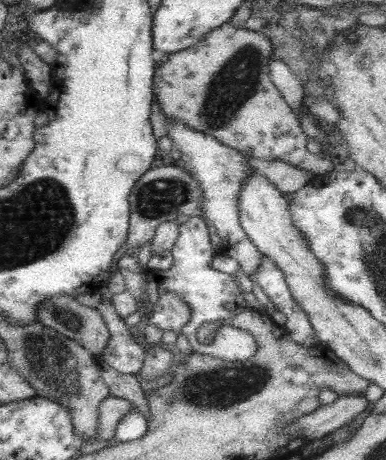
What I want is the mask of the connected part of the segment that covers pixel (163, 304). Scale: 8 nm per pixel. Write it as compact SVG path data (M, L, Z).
M169 292L152 305L147 318L152 325L158 325L162 331L183 333L182 329L190 322L191 316L192 309L187 301L175 292Z

